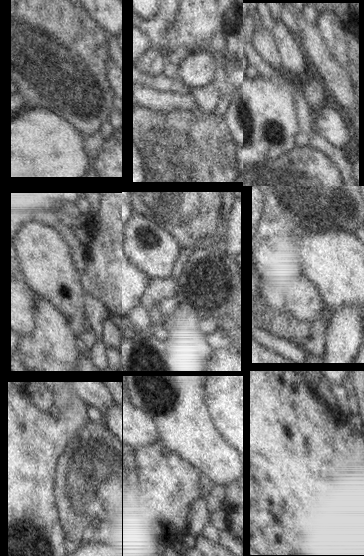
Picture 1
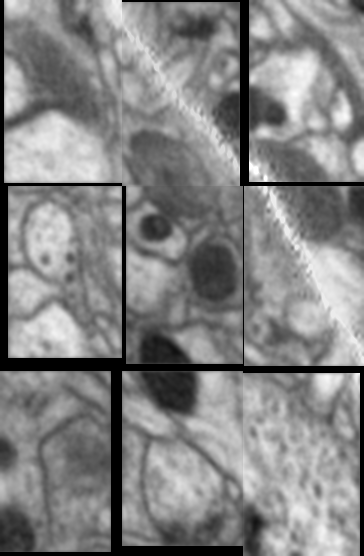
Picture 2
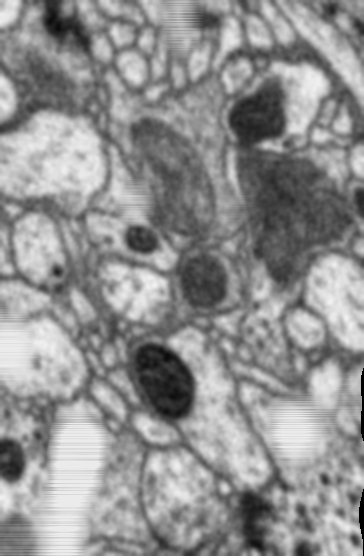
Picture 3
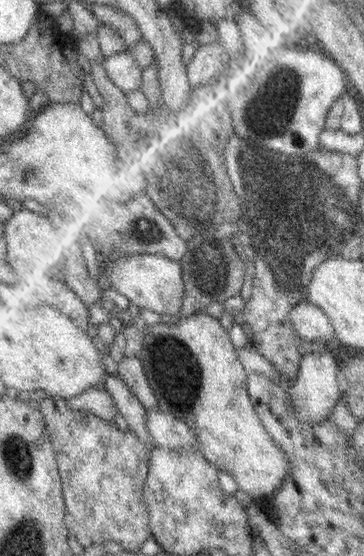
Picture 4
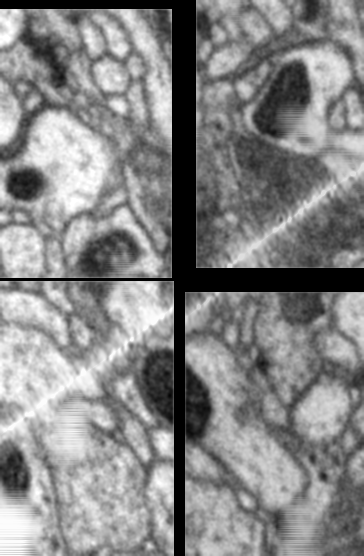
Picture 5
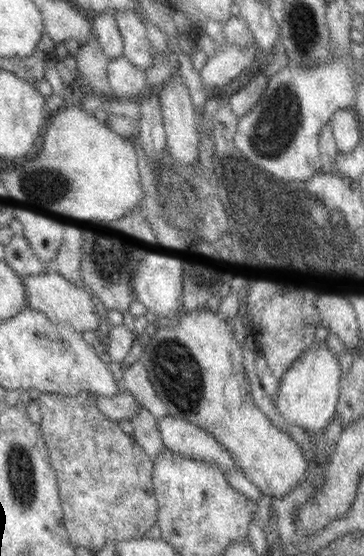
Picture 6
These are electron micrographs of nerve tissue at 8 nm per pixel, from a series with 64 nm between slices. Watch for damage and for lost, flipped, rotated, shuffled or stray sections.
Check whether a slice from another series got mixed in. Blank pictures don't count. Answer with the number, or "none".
none

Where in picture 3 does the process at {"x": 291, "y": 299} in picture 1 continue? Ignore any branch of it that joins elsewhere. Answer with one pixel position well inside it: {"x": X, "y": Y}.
{"x": 306, "y": 332}

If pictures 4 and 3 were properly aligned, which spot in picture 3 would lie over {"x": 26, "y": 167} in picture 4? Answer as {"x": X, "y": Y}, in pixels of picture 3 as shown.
{"x": 30, "y": 163}

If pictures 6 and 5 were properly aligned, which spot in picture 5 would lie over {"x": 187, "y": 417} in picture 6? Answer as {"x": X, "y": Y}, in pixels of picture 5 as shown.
{"x": 197, "y": 442}

